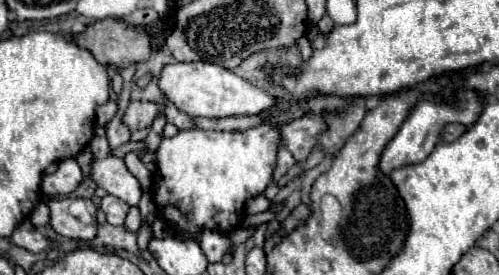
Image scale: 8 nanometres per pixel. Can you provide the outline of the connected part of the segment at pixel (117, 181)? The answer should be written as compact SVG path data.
M94 136L91 140L95 142L93 143L92 179L98 183L98 187L106 189L110 195L122 199L130 207L138 205L142 197L142 187L138 179L126 169L122 159L110 154L105 136Z

